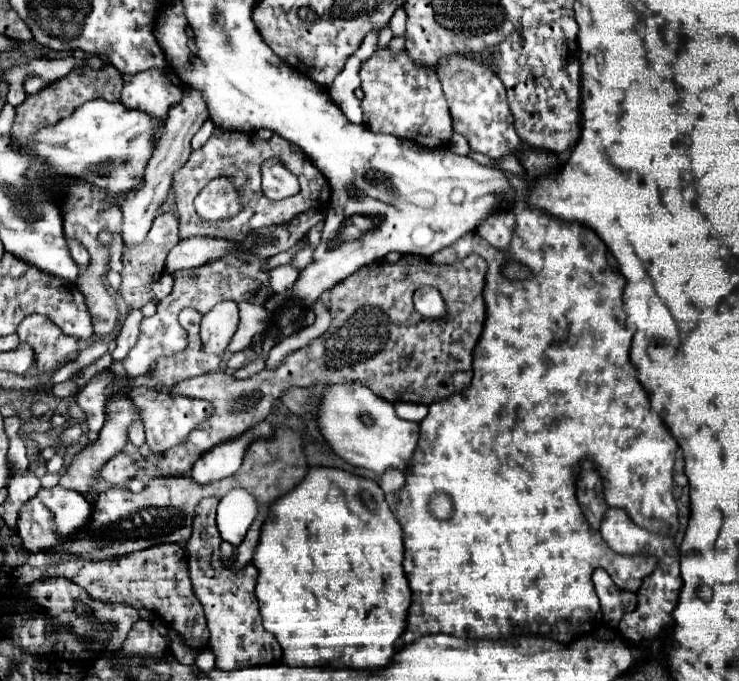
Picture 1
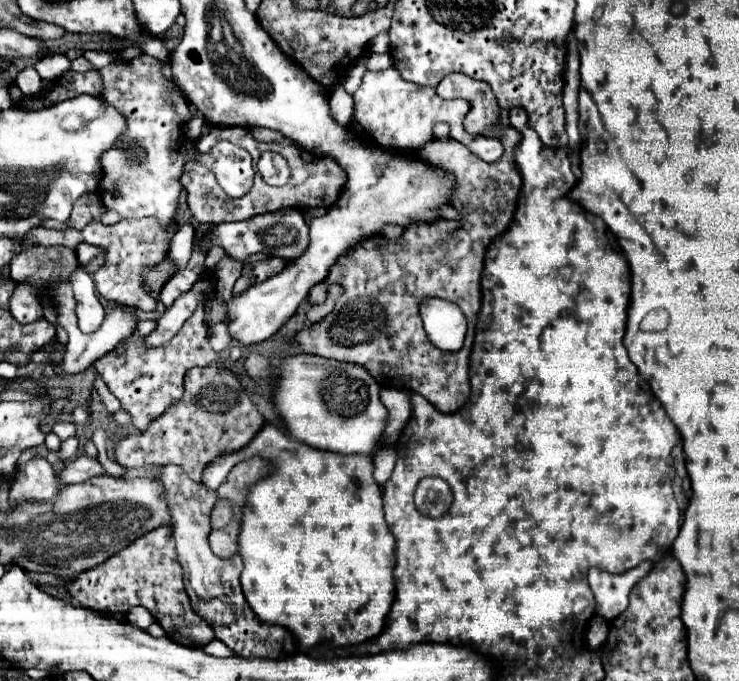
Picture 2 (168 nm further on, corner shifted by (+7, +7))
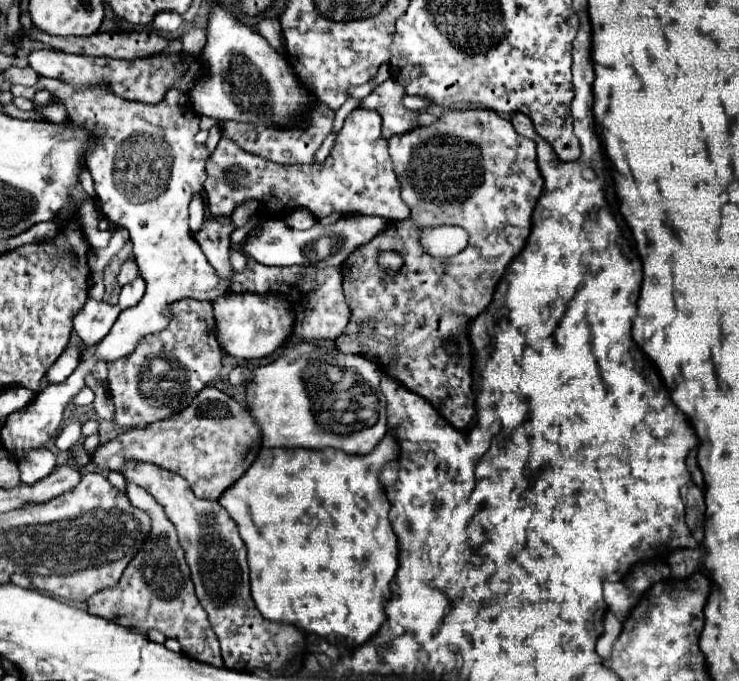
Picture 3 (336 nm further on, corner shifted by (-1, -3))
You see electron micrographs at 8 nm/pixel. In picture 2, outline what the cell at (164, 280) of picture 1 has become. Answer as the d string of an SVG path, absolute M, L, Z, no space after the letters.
M185 224L185 226L179 226L177 234L171 240L169 254L167 254L177 266L175 272L181 272L187 266L187 262L191 258L191 252L193 252L193 226Z

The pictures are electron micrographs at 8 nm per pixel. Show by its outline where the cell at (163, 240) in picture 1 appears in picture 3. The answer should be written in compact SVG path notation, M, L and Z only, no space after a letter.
M127 260L123 264L123 270L121 270L121 276L127 276L127 280L119 280L121 286L125 286L127 282L133 282L137 278L137 264L133 260Z

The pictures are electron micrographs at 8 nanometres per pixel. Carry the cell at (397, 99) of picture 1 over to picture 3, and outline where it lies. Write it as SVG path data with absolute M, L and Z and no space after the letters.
M389 78L381 86L377 86L361 104L365 108L377 110L383 118L383 138L389 140L395 134L405 134L407 130L413 130L419 126L417 112L403 108L401 98L405 96L403 86Z

